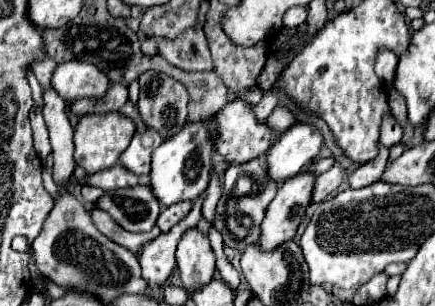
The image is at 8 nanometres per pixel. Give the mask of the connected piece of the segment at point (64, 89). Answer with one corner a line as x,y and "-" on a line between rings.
83,61
59,63
51,77
53,89
65,99
83,99
83,97
103,97
111,81
103,71

